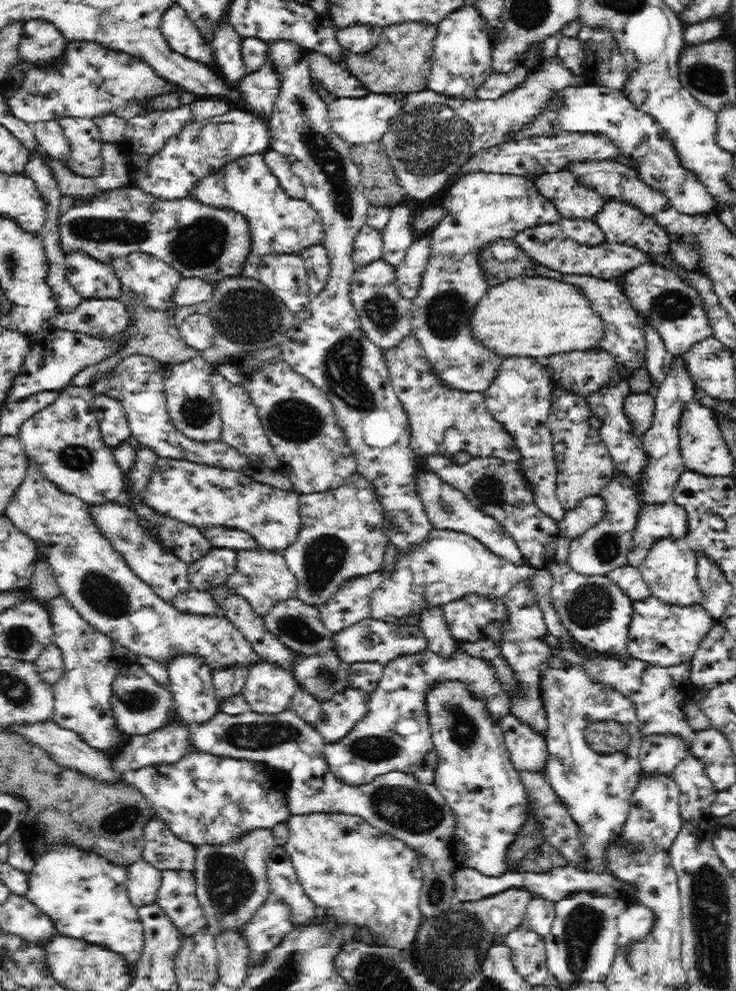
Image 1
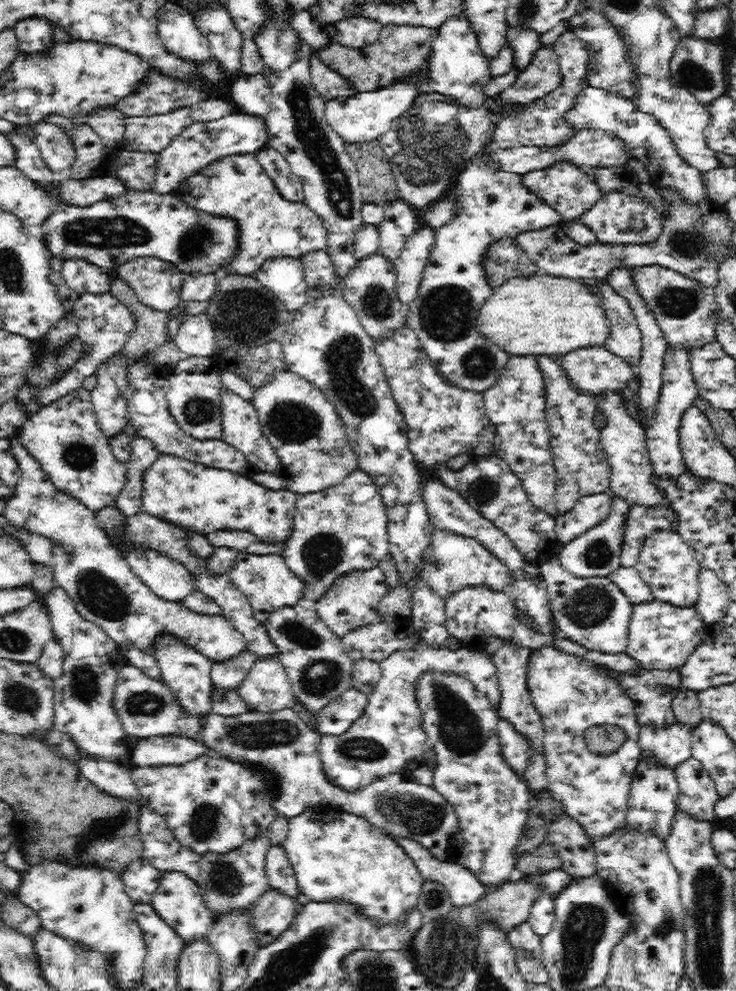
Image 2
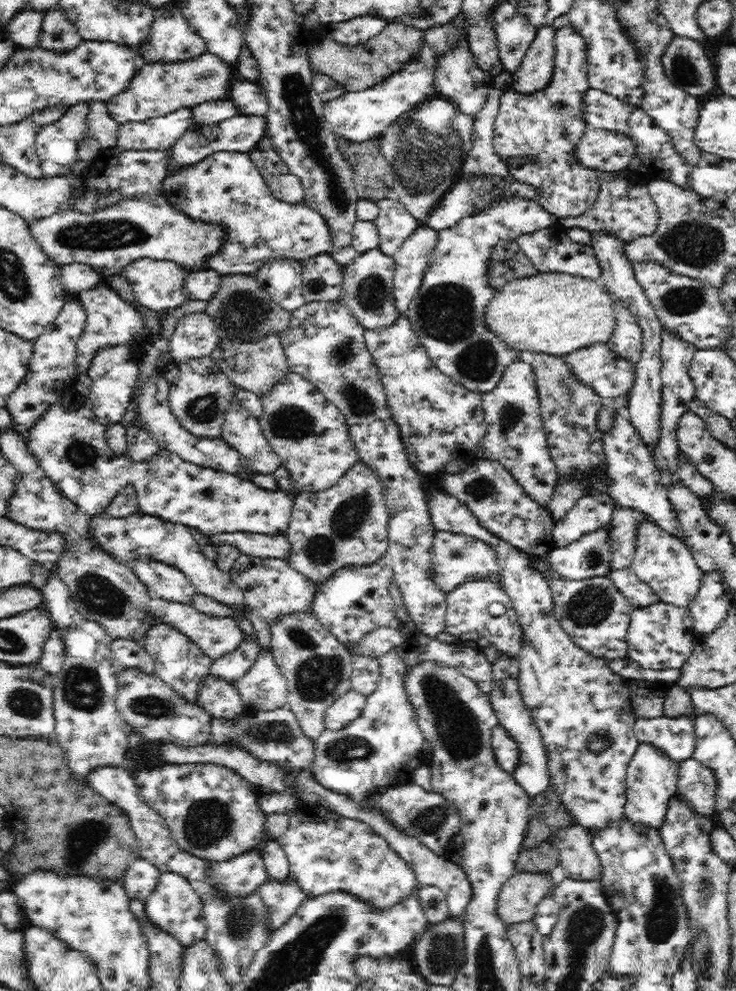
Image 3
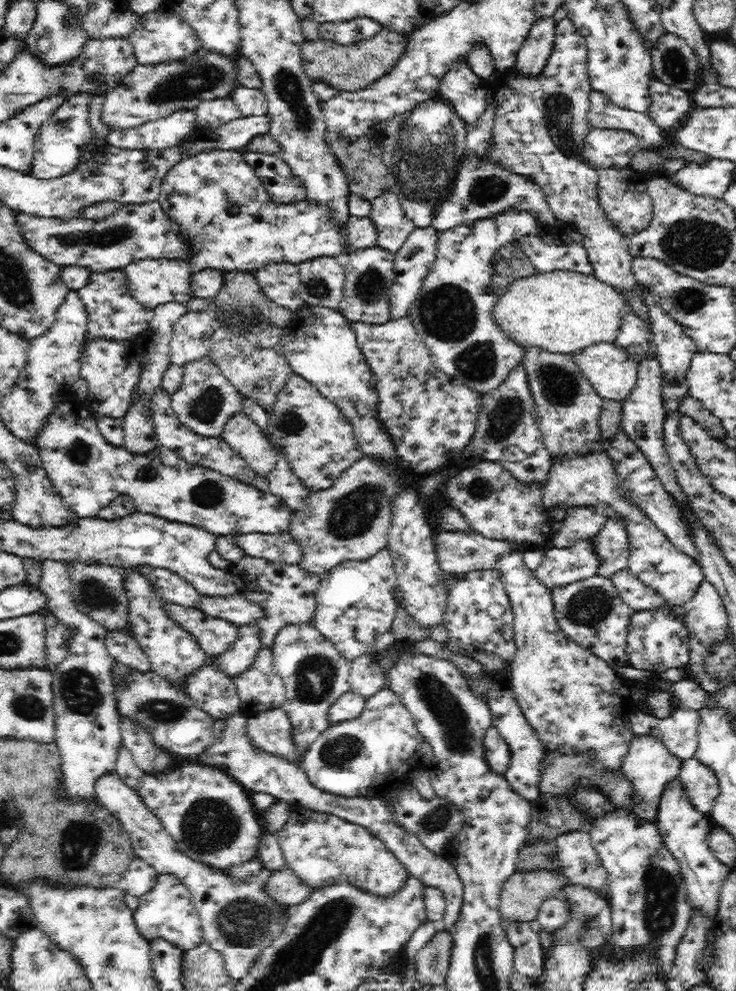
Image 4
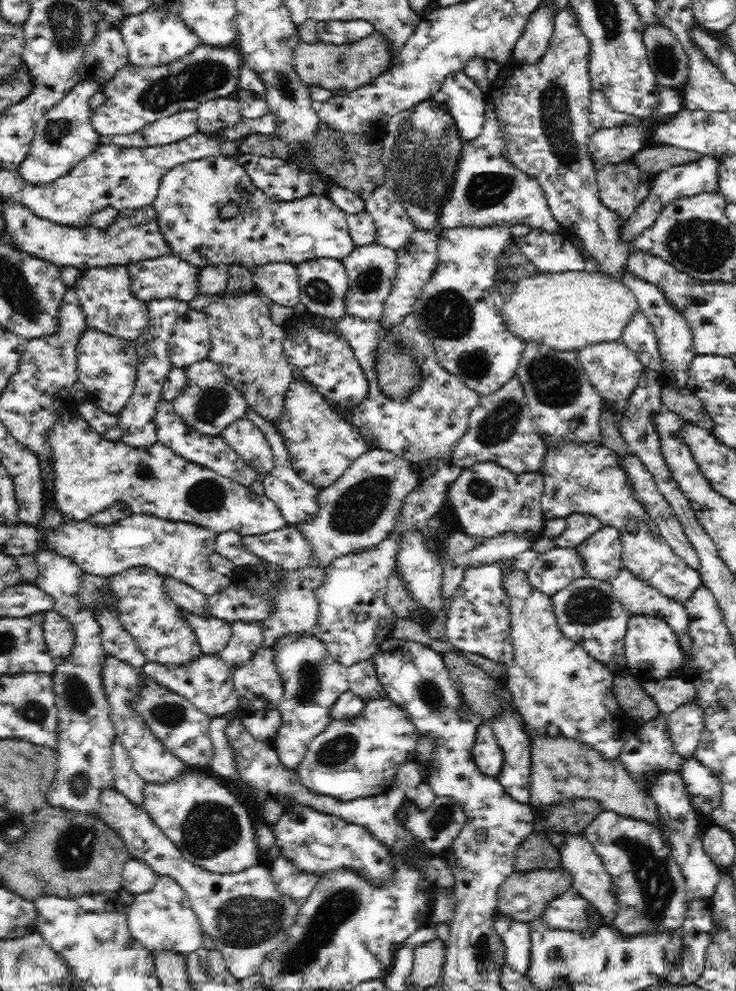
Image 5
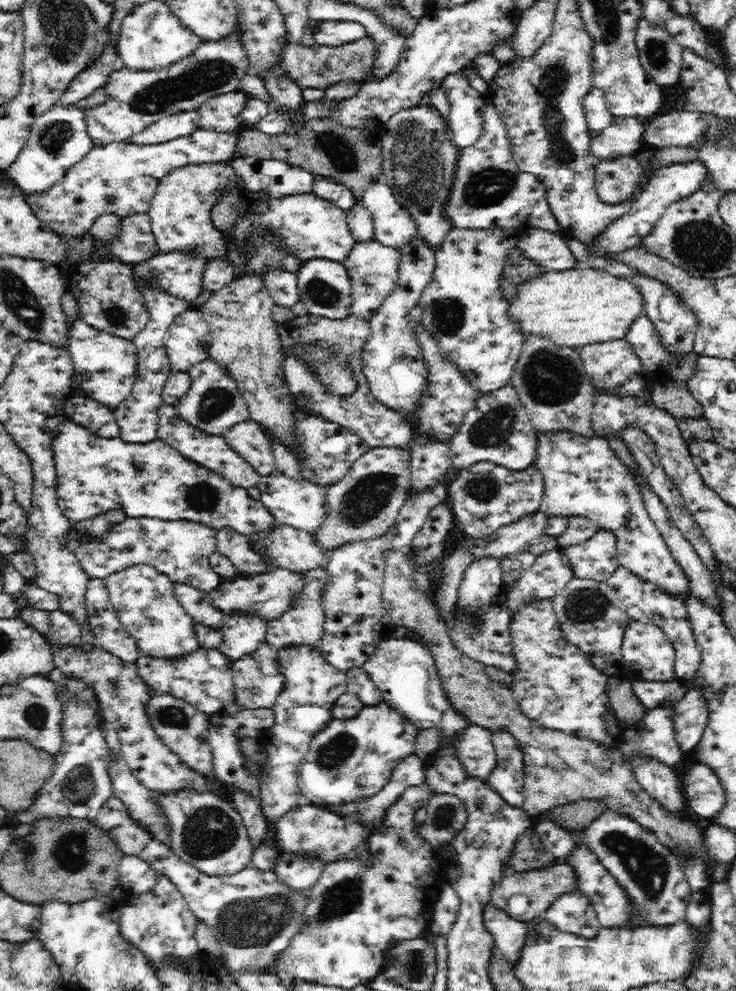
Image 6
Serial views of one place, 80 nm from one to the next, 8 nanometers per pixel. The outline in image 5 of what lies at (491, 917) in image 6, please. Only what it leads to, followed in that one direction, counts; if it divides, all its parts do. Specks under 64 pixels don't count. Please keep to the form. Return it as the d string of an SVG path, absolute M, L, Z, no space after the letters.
M498 913L495 926L505 946L505 960L516 972L526 975L532 966L532 942L529 923Z

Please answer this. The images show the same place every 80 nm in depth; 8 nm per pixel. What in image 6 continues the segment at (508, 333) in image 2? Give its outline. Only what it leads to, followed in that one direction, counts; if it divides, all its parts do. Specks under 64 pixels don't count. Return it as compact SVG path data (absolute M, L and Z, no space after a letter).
M580 266L561 271L546 271L540 277L520 284L515 298L509 302L507 314L512 321L517 322L517 328L524 336L546 337L555 346L580 350L590 344L624 339L630 324L644 314L644 310L638 288L626 279L614 277L602 269Z

